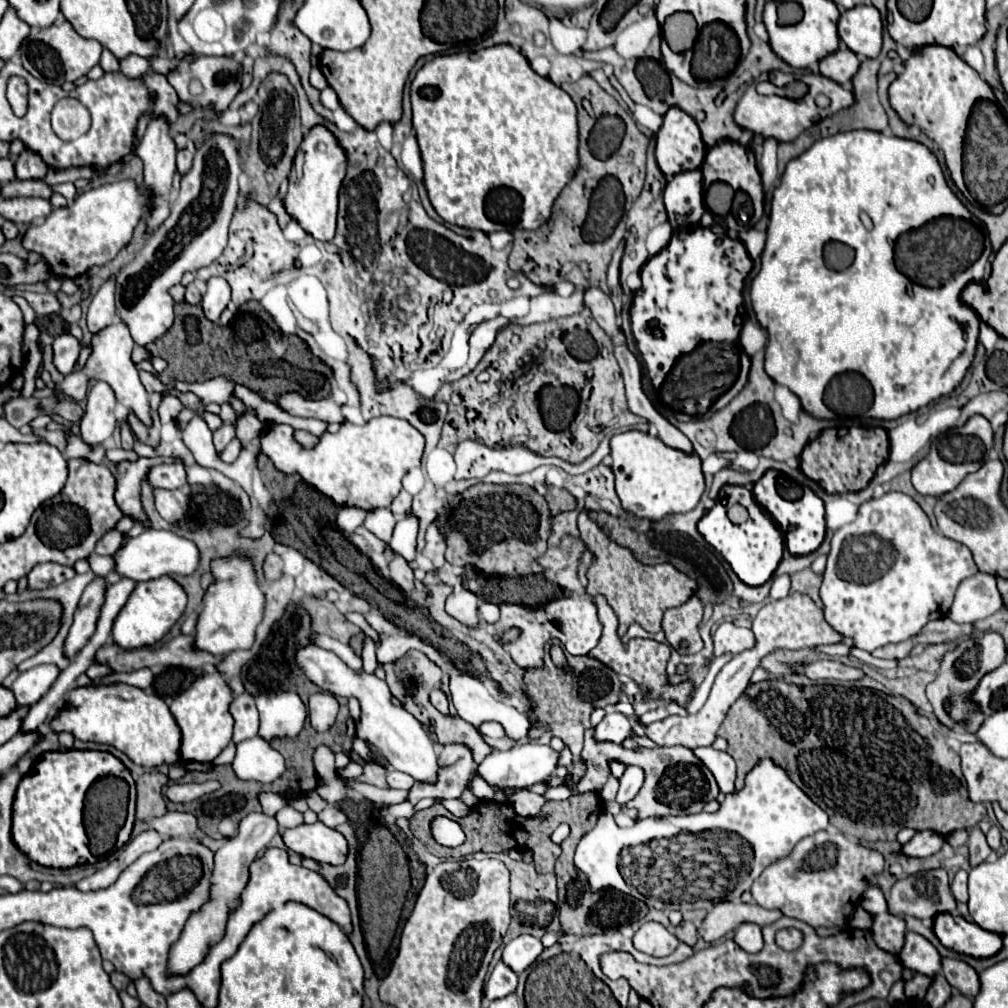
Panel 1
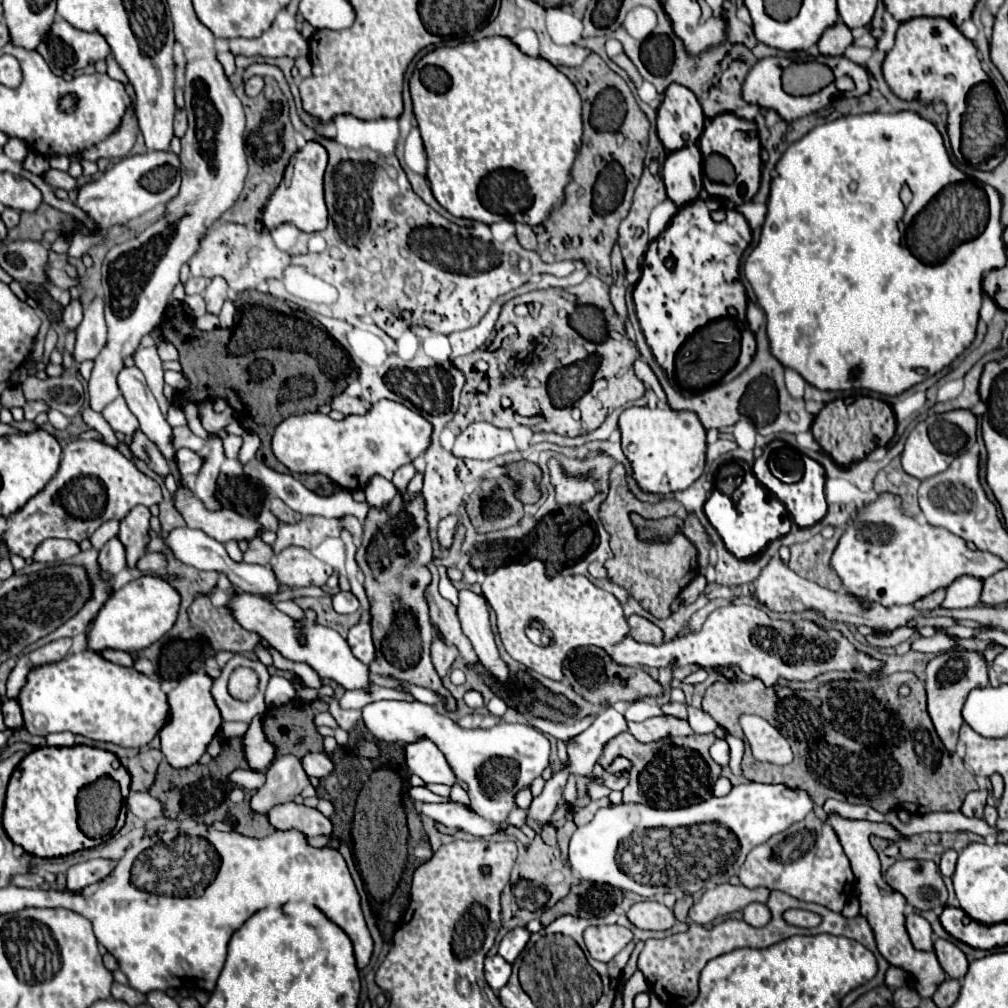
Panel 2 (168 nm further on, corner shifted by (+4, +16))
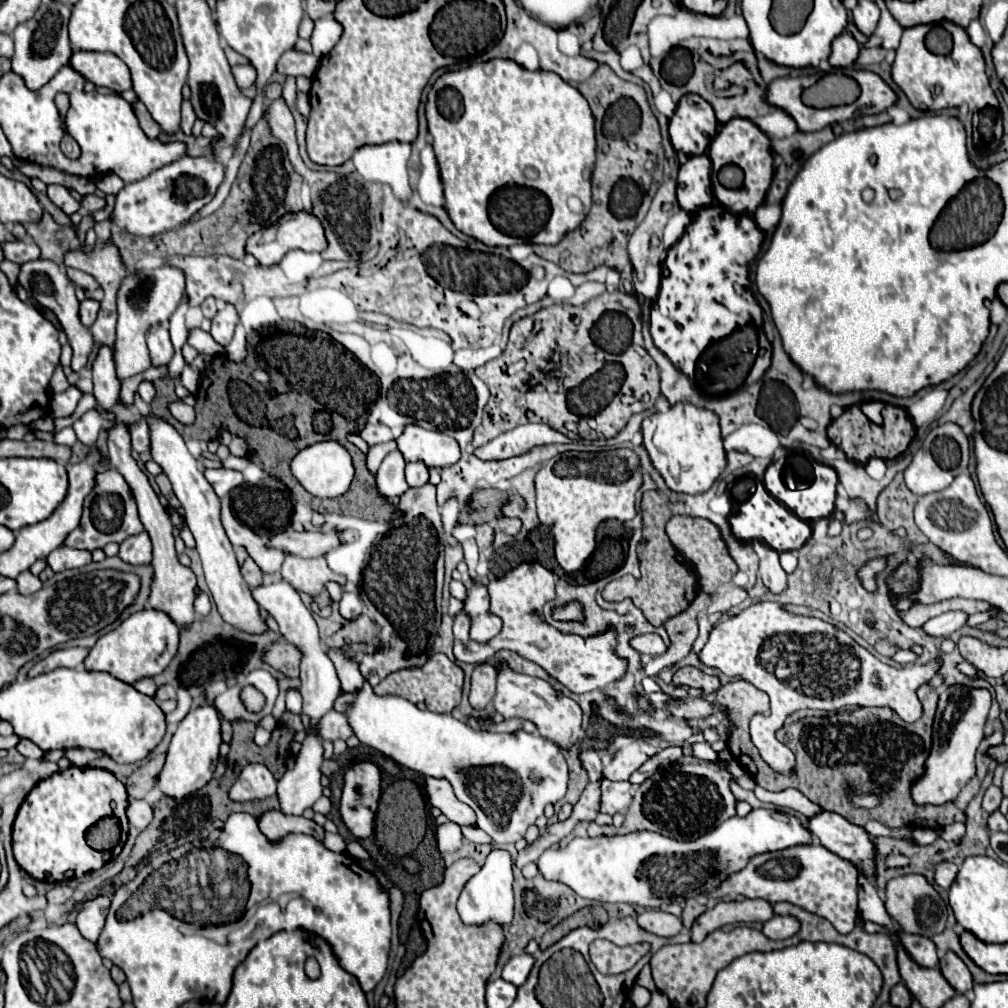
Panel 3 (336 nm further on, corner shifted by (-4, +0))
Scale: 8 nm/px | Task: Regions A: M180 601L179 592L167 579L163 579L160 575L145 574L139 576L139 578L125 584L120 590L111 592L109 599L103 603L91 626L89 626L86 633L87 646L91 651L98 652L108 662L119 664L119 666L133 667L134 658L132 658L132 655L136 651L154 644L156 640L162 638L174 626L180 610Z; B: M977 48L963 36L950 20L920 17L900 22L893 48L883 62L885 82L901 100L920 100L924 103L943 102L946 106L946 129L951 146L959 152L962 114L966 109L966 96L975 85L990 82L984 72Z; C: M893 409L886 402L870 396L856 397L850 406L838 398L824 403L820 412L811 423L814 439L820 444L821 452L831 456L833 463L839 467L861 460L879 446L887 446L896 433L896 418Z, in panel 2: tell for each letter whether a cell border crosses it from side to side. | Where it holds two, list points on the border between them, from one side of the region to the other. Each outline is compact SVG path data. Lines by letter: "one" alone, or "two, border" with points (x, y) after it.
A: two, border (98, 652), (101, 649), (110, 647), (112, 649), (129, 651), (132, 654)
B: one
C: one

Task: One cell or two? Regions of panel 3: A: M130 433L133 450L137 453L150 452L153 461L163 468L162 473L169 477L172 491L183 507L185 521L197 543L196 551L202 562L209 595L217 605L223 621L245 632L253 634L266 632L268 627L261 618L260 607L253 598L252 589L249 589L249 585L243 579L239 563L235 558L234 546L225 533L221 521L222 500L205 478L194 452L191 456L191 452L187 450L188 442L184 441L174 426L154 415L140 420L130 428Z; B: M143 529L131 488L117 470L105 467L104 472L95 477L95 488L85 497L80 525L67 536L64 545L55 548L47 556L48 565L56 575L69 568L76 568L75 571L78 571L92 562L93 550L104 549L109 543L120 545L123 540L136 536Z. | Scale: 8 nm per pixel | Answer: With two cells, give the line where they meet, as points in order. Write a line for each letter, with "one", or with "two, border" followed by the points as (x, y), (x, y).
A: two, border (147, 419), (149, 435), (150, 451)
B: two, border (63, 545), (87, 549), (90, 552)

